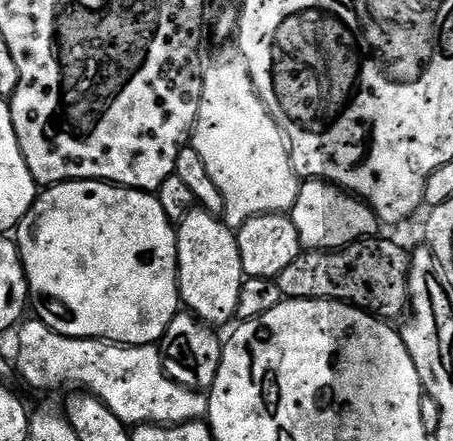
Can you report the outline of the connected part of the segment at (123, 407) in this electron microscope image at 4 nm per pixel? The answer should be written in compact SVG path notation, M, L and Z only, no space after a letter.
M37 317L27 318L25 322L21 324L17 334L18 333L18 371L26 378L26 383L30 387L46 387L49 383L54 387L62 387L65 383L75 383L75 385L78 386L75 388L96 396L105 407L112 409L112 413L116 413L116 417L120 417L122 423L127 425L173 425L175 423L196 423L205 420L210 414L210 400L203 392L194 391L191 387L180 385L176 381L172 381L172 377L168 377L168 373L164 373L162 352L157 346L124 347L121 343L107 343L105 339L69 339L66 335L61 335L52 329L48 329L48 325L44 325Z

